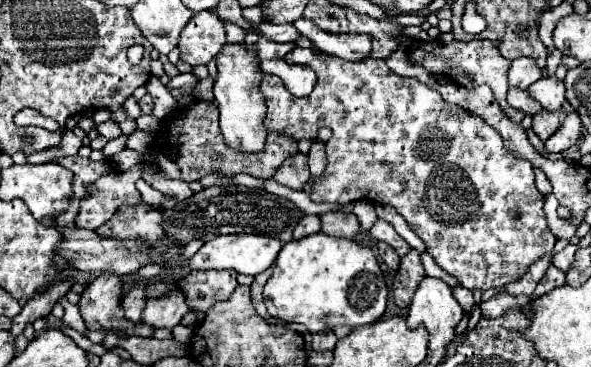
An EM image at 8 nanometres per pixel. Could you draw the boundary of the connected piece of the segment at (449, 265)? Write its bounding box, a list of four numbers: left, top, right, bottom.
[262,47,556,290]

